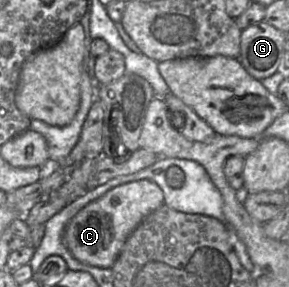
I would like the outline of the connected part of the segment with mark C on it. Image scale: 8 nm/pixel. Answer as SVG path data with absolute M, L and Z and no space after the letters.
M142 179L119 185L86 205L70 220L64 231L64 243L78 261L95 267L112 268L128 237L149 214L163 204L164 193L151 180Z

